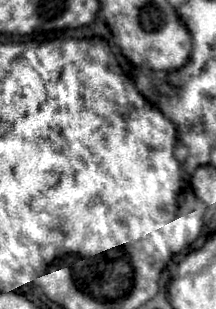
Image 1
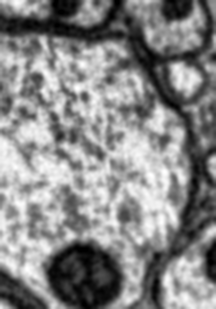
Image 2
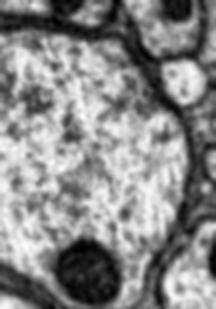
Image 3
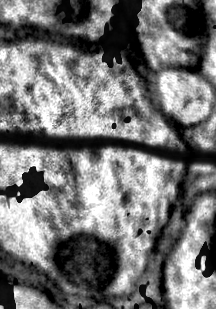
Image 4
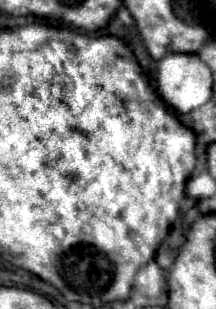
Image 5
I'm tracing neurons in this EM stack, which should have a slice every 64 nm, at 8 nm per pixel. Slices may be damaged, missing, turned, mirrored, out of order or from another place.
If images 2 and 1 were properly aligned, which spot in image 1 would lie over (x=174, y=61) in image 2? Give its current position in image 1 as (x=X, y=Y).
(x=154, y=72)

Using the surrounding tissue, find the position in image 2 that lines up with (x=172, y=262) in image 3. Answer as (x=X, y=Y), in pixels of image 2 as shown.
(x=171, y=261)

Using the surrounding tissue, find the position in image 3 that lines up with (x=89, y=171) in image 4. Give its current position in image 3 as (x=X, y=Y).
(x=87, y=183)

